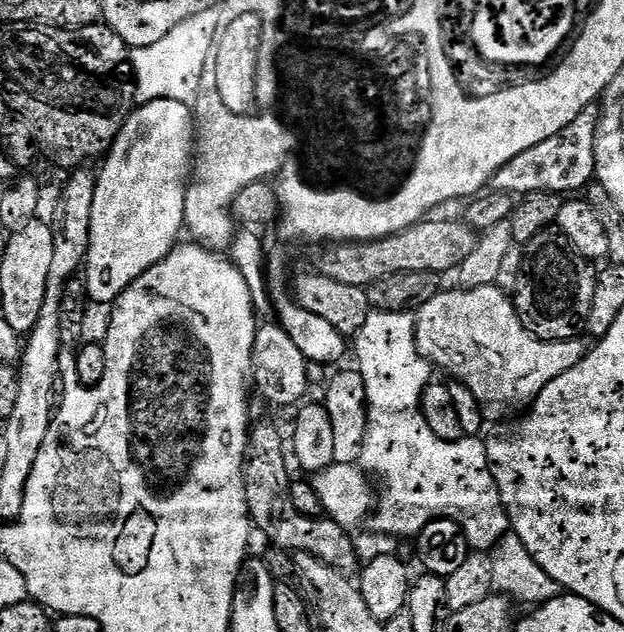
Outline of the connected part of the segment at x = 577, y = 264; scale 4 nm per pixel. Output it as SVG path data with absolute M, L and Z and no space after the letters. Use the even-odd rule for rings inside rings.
M553 226L534 234L526 246L520 281L514 293L516 313L539 340L574 340L585 331L594 302L596 277L593 261L579 256L566 234Z

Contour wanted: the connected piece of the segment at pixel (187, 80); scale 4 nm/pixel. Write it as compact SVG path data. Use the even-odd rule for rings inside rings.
M216 8L202 10L202 14L186 18L186 22L178 22L178 26L174 26L166 38L145 48L135 49L132 52L132 69L136 72L137 101L173 100L189 106L195 105L206 54L209 53L211 40L217 37L219 25L220 12Z

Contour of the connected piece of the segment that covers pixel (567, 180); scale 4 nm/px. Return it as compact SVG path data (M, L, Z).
M595 107L582 110L570 126L566 126L558 134L546 138L546 142L538 142L538 146L530 146L530 150L522 150L518 158L510 158L506 166L502 166L492 177L490 185L493 192L507 192L516 198L529 196L532 192L559 192L576 194L587 189L596 175L596 121L598 112Z

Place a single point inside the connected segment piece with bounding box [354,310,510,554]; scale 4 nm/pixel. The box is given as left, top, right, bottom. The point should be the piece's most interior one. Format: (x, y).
(422, 477)

